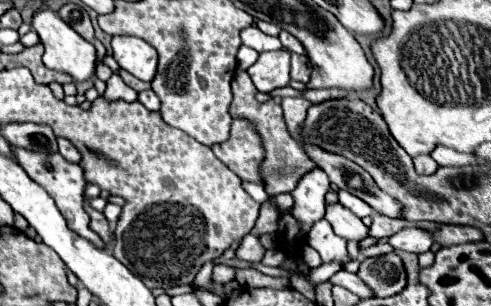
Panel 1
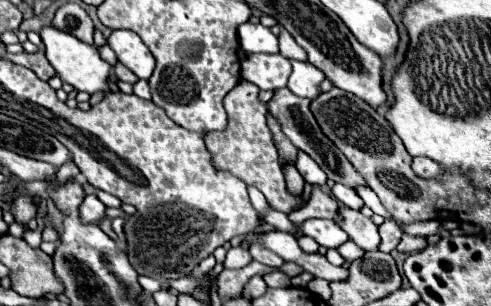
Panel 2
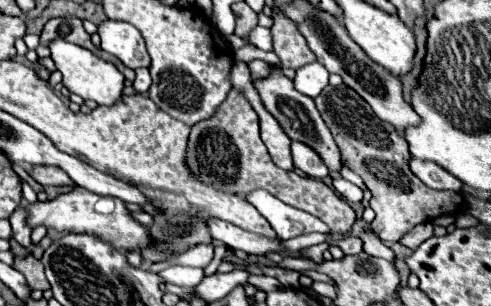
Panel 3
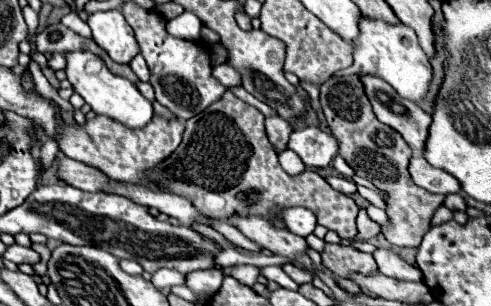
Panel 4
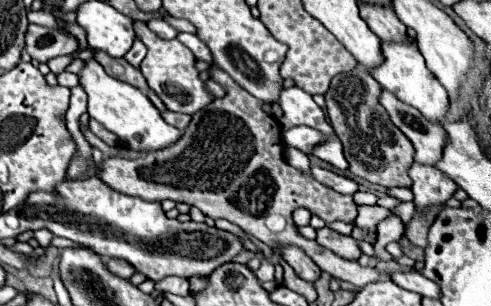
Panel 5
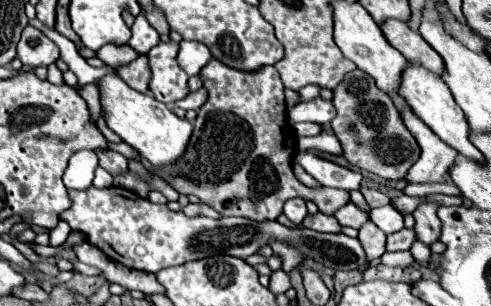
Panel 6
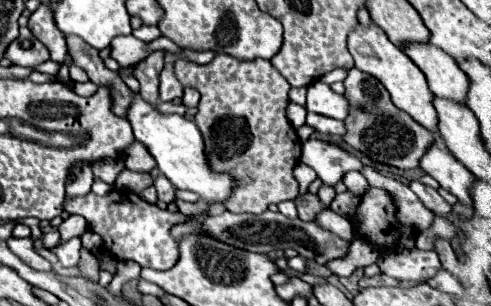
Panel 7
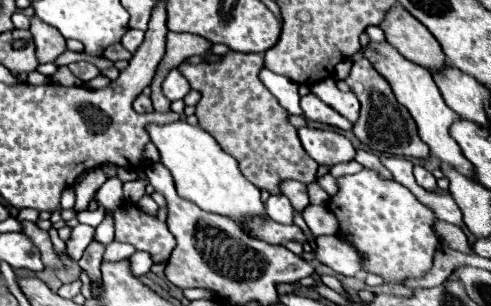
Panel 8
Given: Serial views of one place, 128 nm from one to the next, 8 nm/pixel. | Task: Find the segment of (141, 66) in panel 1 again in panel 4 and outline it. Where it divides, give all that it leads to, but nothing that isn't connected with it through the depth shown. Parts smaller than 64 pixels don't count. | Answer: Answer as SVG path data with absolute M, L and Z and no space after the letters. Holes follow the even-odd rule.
M120 10L94 12L88 18L88 26L92 28L96 44L104 48L114 62L130 64L130 60L140 52L134 30Z

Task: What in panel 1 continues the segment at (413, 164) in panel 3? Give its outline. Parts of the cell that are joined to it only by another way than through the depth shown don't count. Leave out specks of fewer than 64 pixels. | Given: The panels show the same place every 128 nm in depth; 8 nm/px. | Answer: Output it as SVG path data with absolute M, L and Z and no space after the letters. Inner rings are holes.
M416 156L414 158L414 168L418 174L434 174L438 164L434 162L432 156Z

